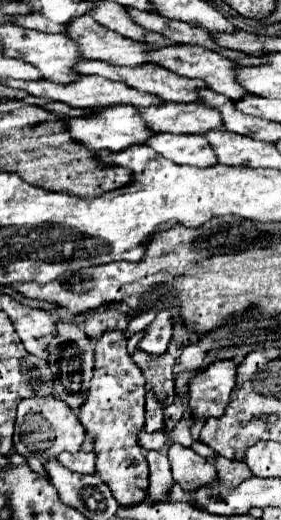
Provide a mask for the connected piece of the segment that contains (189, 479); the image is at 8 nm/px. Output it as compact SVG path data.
M175 443L175 445L169 447L167 457L171 461L173 479L185 491L193 491L193 489L197 489L197 485L205 485L205 483L213 481L213 477L217 475L215 465L209 463L205 457L197 455L189 447L183 447L183 445Z

